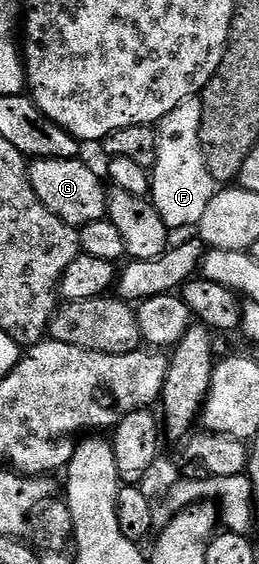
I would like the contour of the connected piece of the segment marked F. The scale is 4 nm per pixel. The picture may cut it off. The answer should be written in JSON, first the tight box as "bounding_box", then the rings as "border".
{"bounding_box":[152,97,216,231],"border":[[[189,97],[156,126],[158,160],[152,166],[152,200],[171,231],[197,226],[216,192],[216,182],[202,150],[201,123],[202,102],[198,97]]]}

